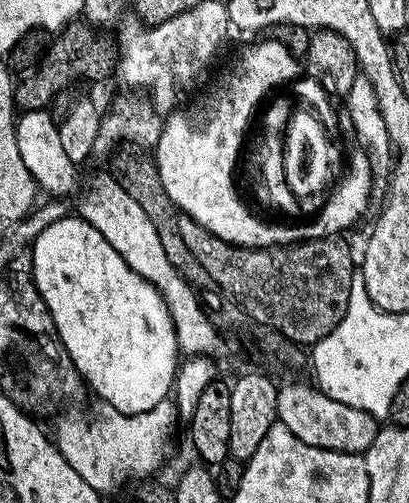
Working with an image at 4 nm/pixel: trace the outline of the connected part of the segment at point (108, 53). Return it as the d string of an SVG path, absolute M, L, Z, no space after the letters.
M70 21L65 28L61 29L43 56L38 70L31 74L26 81L19 83L16 88L16 104L22 112L40 112L47 109L52 103L53 98L58 93L72 86L72 82L82 78L84 80L104 80L112 74L112 65L116 60L115 47L102 38L96 38L97 31L85 21Z

